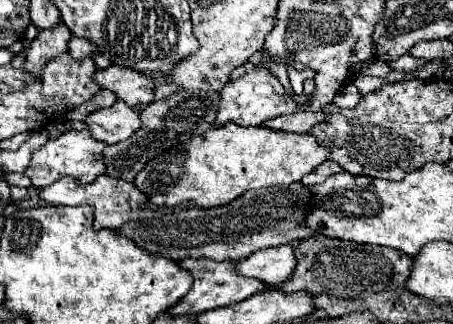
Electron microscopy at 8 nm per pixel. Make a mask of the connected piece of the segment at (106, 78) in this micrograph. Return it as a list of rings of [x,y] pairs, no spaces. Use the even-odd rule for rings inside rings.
[[[109,65],[107,69],[101,69],[93,75],[93,81],[111,93],[117,95],[117,99],[125,101],[127,105],[149,105],[153,101],[153,81],[137,71],[121,69],[115,65]]]

